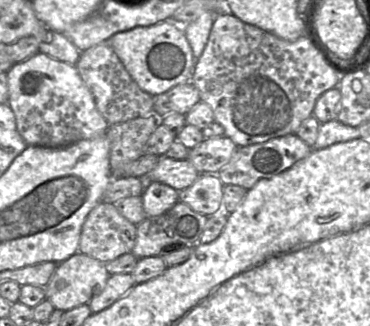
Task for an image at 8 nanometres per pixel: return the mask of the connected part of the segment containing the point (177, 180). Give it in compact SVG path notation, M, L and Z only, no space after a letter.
M167 156L160 157L156 167L149 172L146 181L157 181L167 184L177 191L191 186L200 173L187 159L175 160Z

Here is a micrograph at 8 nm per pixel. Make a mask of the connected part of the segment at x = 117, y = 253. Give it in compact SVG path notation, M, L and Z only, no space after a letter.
M100 202L85 219L79 250L103 263L131 253L137 236L137 225L128 221L114 203Z

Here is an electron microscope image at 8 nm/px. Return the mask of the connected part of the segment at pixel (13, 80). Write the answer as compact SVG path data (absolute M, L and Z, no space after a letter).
M38 52L14 63L7 71L7 83L8 105L15 114L17 130L28 146L58 148L106 135L109 124L97 110L93 95L75 65Z

